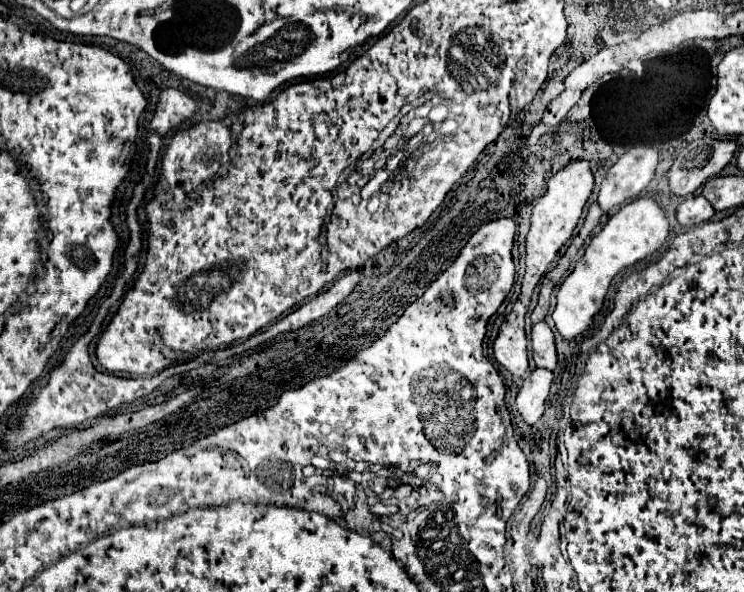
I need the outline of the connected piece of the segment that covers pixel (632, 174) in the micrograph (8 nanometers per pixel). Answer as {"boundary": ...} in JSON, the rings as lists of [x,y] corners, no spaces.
{"boundary":[[[631,147],[605,175],[599,189],[599,207],[603,213],[623,203],[635,201],[647,189],[657,167],[657,151],[651,147]]]}

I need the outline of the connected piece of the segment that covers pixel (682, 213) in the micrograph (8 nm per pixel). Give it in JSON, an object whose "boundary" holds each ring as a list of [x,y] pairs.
{"boundary":[[[693,195],[683,199],[683,203],[677,207],[677,221],[683,227],[695,227],[699,223],[709,221],[713,213],[713,207],[707,203],[703,195]]]}

